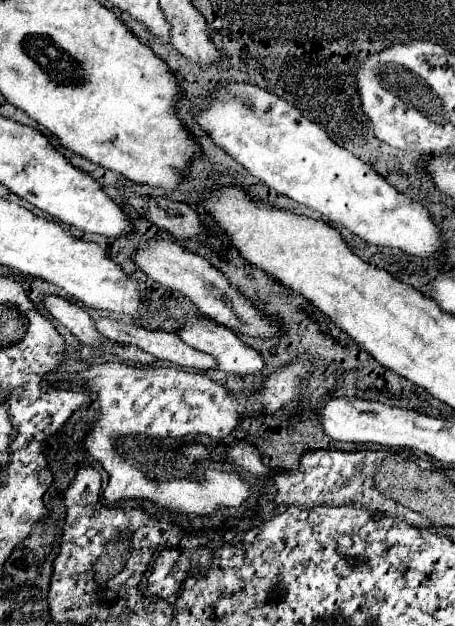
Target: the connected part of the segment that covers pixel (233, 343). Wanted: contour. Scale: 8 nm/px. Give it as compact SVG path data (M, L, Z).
M189 317L183 327L177 333L187 345L205 351L209 355L213 355L217 359L217 369L225 371L225 373L233 373L233 375L255 375L265 367L265 361L261 357L261 353L257 353L253 347L245 345L229 327L217 325L209 319L197 319L197 317Z

